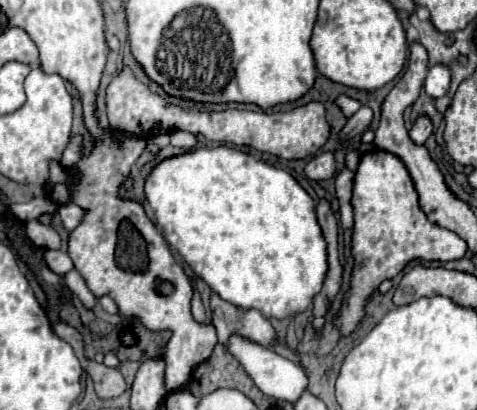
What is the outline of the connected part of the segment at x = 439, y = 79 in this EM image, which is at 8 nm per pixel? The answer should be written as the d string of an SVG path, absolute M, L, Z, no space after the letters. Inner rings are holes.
M442 64L438 66L432 66L428 70L428 76L426 76L426 82L424 82L424 90L428 96L432 98L442 98L446 96L450 88L450 70Z

